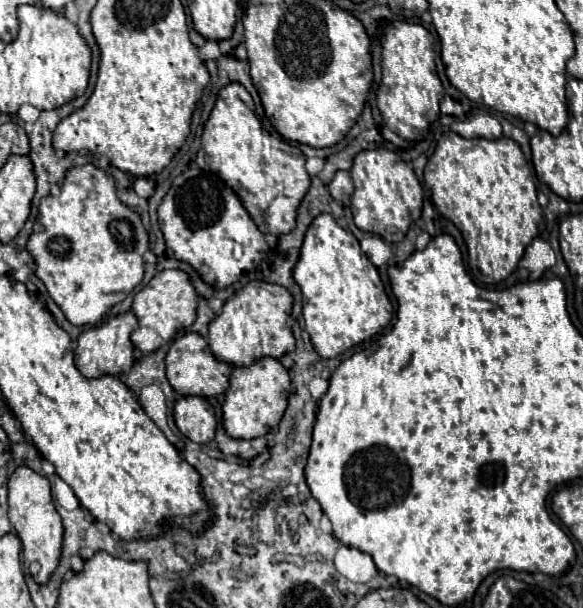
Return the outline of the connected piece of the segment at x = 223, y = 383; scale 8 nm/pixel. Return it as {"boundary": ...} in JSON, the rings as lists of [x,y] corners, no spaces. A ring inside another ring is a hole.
{"boundary":[[[185,333],[183,337],[175,339],[167,351],[165,363],[167,363],[167,379],[179,395],[215,397],[229,389],[229,375],[231,375],[233,367],[229,363],[217,359],[211,353],[207,341],[199,333]]]}

